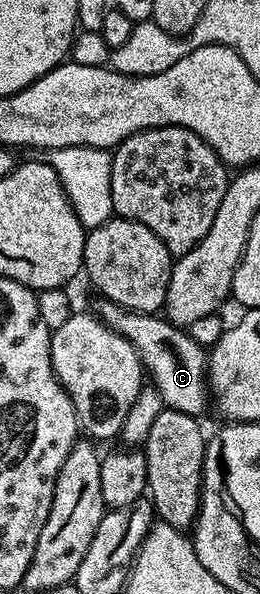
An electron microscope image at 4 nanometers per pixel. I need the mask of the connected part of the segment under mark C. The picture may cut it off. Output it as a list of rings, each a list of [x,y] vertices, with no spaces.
[[[102,296],[96,299],[93,307],[95,317],[133,344],[150,385],[161,392],[164,407],[186,414],[202,415],[202,410],[209,406],[208,351],[198,346],[186,329],[173,325],[158,313],[142,314],[136,310],[126,310],[124,306],[118,306]]]

